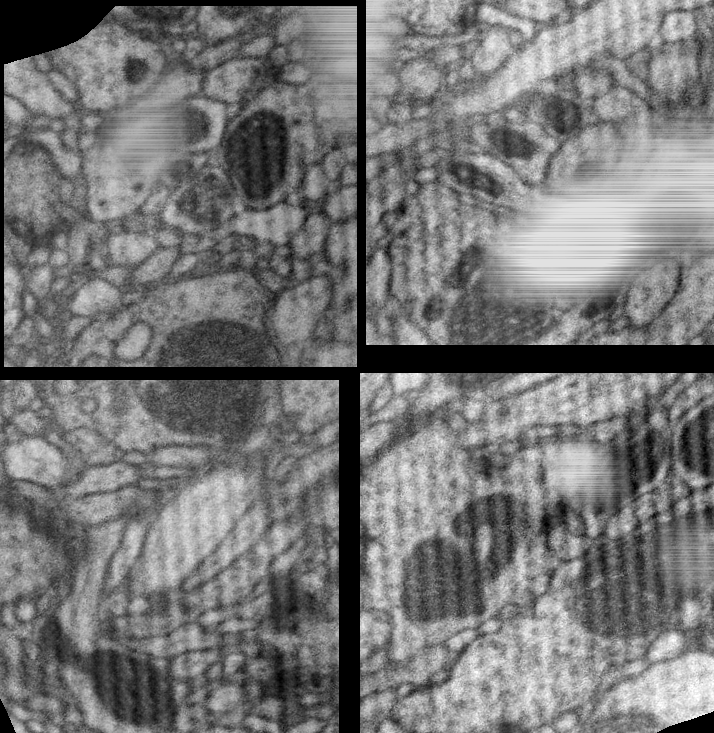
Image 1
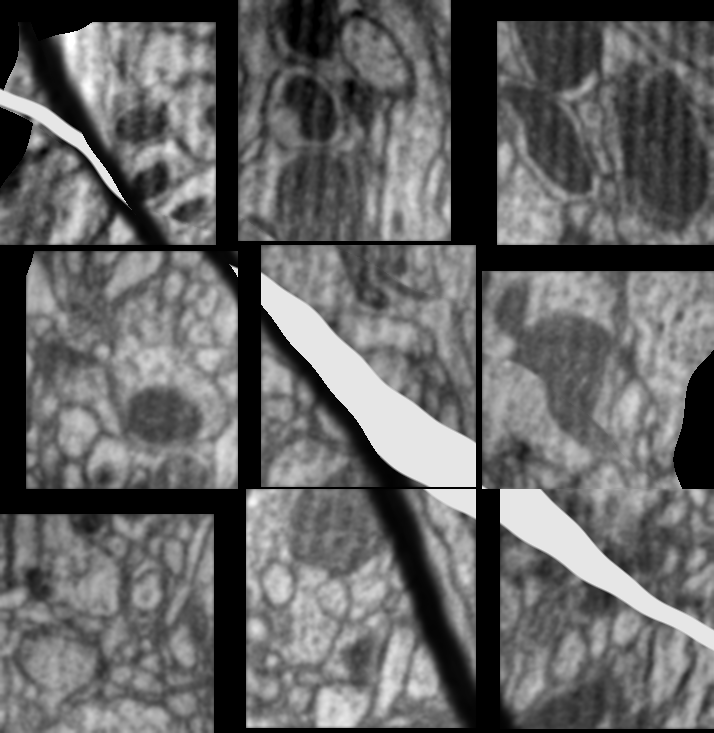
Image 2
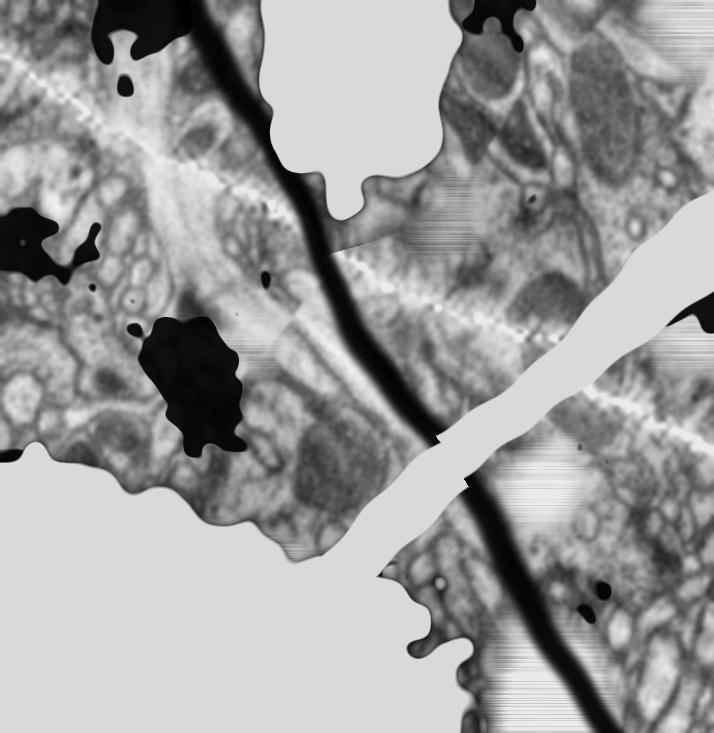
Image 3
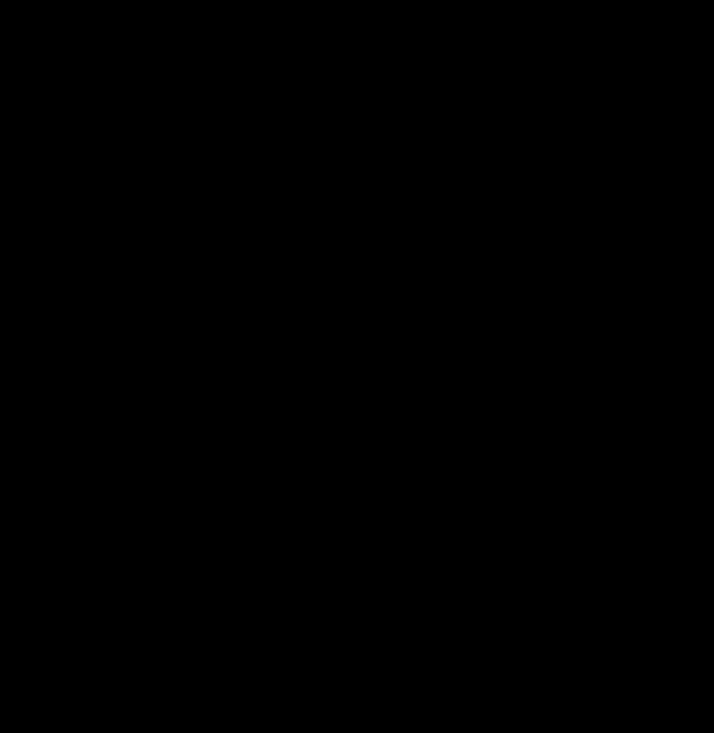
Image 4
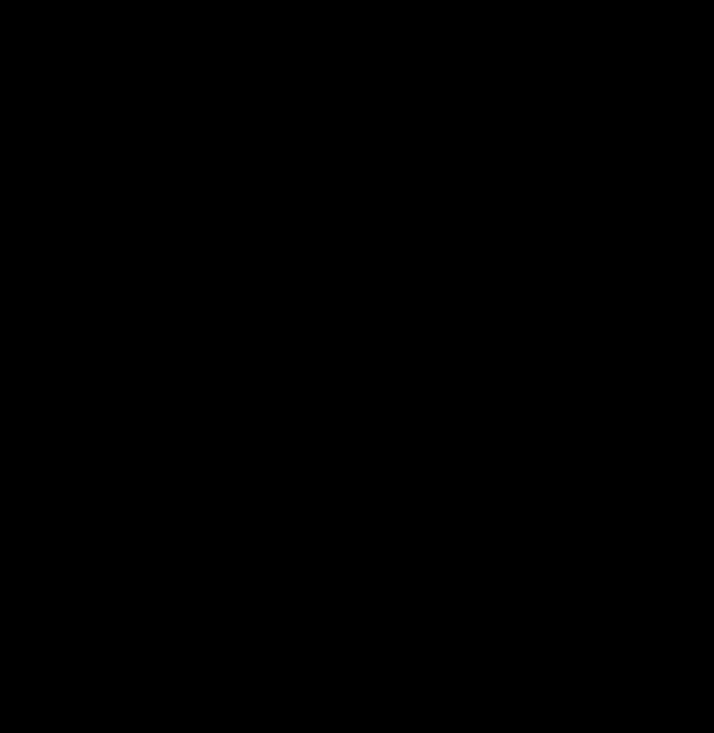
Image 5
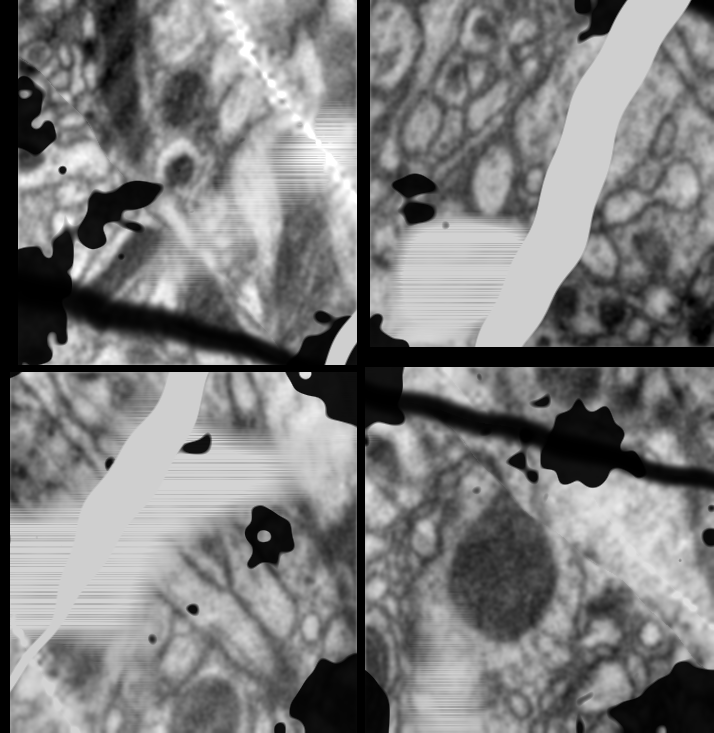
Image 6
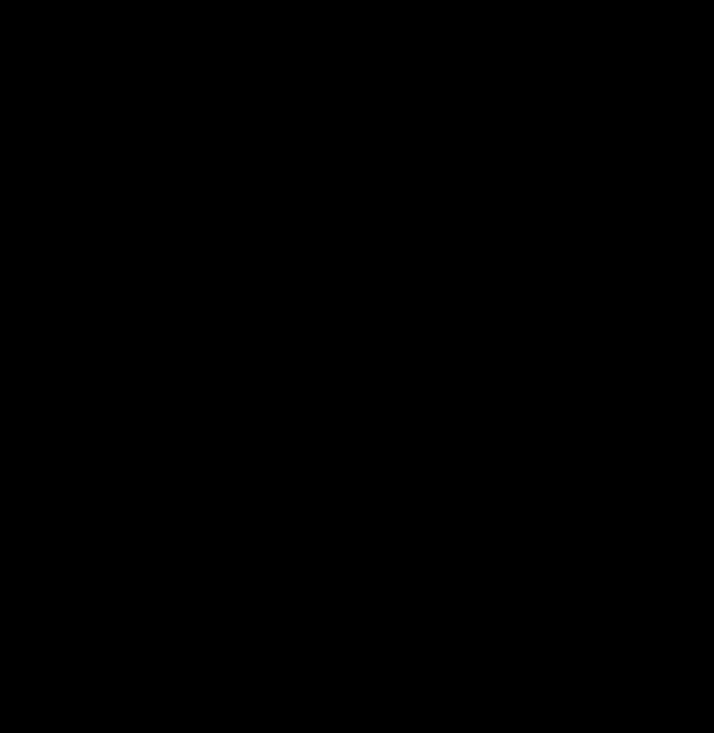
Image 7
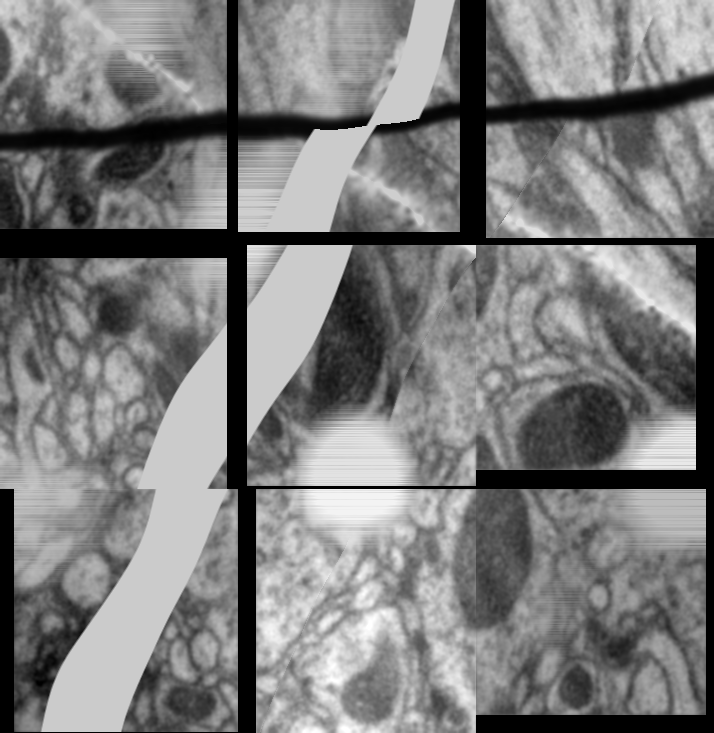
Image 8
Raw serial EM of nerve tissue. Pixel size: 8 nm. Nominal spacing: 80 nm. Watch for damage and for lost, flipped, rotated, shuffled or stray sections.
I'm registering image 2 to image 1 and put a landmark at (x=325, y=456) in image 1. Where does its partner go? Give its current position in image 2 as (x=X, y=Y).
(x=448, y=415)

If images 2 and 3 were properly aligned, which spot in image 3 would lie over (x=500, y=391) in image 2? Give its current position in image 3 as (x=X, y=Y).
(x=481, y=348)

